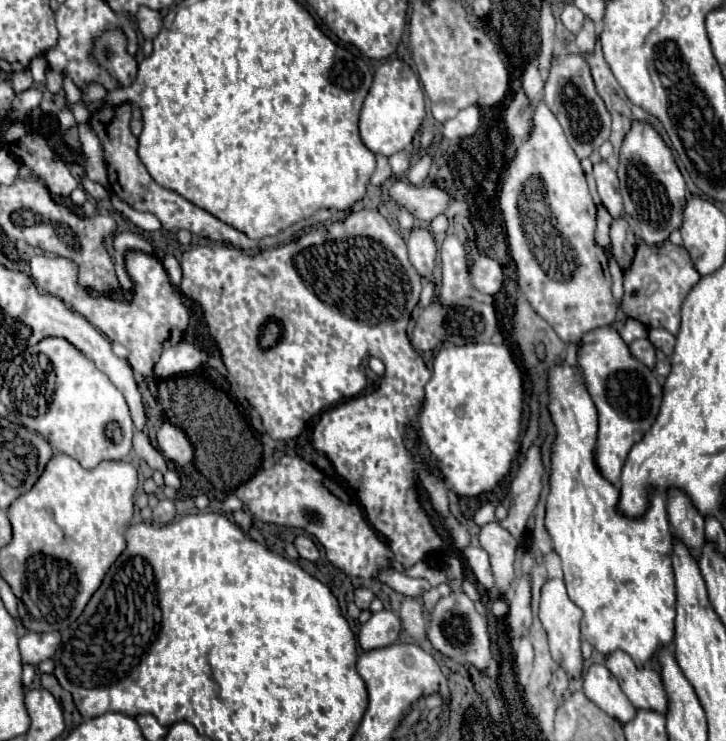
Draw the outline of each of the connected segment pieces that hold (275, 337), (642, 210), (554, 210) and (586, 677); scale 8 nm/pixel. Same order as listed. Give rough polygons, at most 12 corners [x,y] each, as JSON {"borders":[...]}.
{"borders":[[[277,321],[265,323],[261,331],[261,347],[269,349],[281,339]],[[631,123],[617,173],[627,223],[659,247],[681,227],[673,151]],[[543,101],[499,205],[519,289],[565,343],[611,325],[595,203]],[[589,665],[583,693],[601,711],[627,723],[635,707],[605,665]]]}

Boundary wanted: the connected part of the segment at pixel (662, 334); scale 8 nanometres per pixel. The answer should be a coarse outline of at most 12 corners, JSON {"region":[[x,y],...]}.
{"region":[[649,329],[649,341],[667,357],[675,337],[665,329]]}

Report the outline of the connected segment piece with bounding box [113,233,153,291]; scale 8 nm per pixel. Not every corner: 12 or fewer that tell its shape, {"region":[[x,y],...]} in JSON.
{"region":[[133,233],[113,239],[117,279],[125,291],[133,281],[125,269],[127,251],[151,255],[153,247]]}

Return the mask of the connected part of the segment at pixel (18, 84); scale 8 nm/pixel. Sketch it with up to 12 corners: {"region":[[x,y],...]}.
{"region":[[29,69],[11,73],[15,93],[33,87]]}

